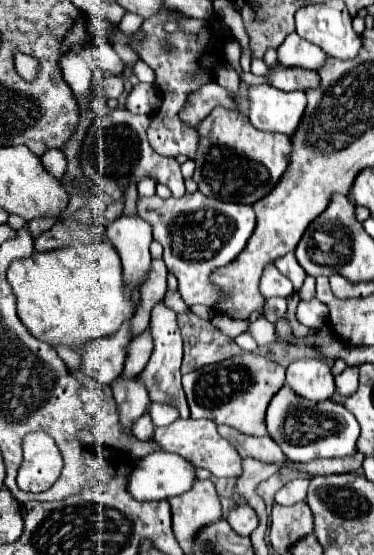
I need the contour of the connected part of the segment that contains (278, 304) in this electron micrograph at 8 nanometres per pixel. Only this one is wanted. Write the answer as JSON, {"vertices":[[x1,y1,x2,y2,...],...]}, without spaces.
{"vertices":[[270,298,270,300,266,300,264,314,266,314,266,320,278,322,286,314,286,298]]}

